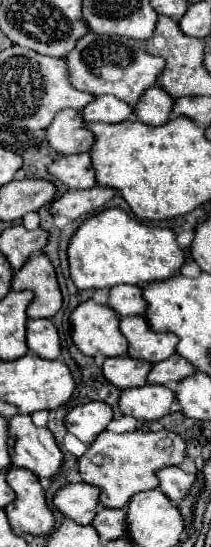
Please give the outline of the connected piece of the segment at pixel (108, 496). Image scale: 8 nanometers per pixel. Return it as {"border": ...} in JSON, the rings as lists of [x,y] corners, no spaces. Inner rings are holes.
{"border":[[[104,430],[94,438],[88,452],[80,456],[80,476],[86,484],[100,488],[99,503],[104,508],[125,508],[126,502],[142,490],[158,488],[156,470],[166,466],[178,466],[186,460],[186,442],[168,430],[146,432],[134,430],[128,434],[116,434]]]}

